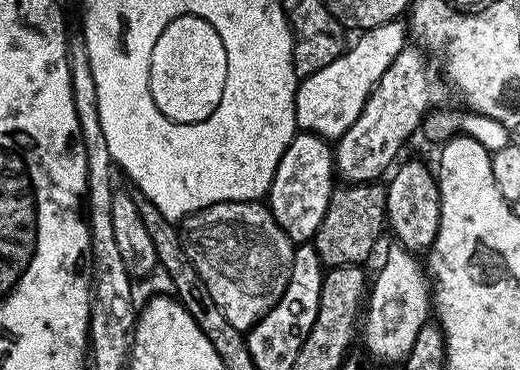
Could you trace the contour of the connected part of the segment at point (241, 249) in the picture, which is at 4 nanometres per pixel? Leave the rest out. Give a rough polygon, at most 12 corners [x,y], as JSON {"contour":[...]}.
{"contour":[[262,201],[177,228],[229,324],[249,332],[288,285],[295,244]]}

